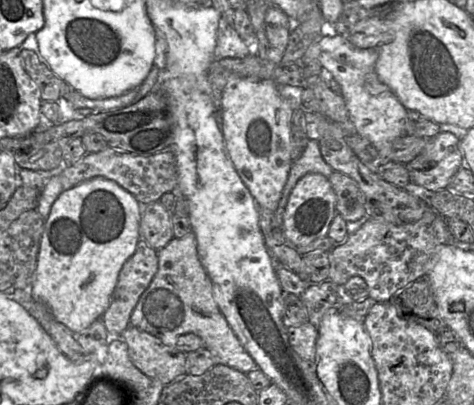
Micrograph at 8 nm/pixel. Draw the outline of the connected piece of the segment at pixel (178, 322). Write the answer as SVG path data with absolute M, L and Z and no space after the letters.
M191 231L182 238L173 237L165 247L157 250L157 256L157 273L132 311L130 325L173 347L179 336L196 334L216 358L216 364L226 365L245 374L259 369L214 300L212 282L199 259L194 233Z

